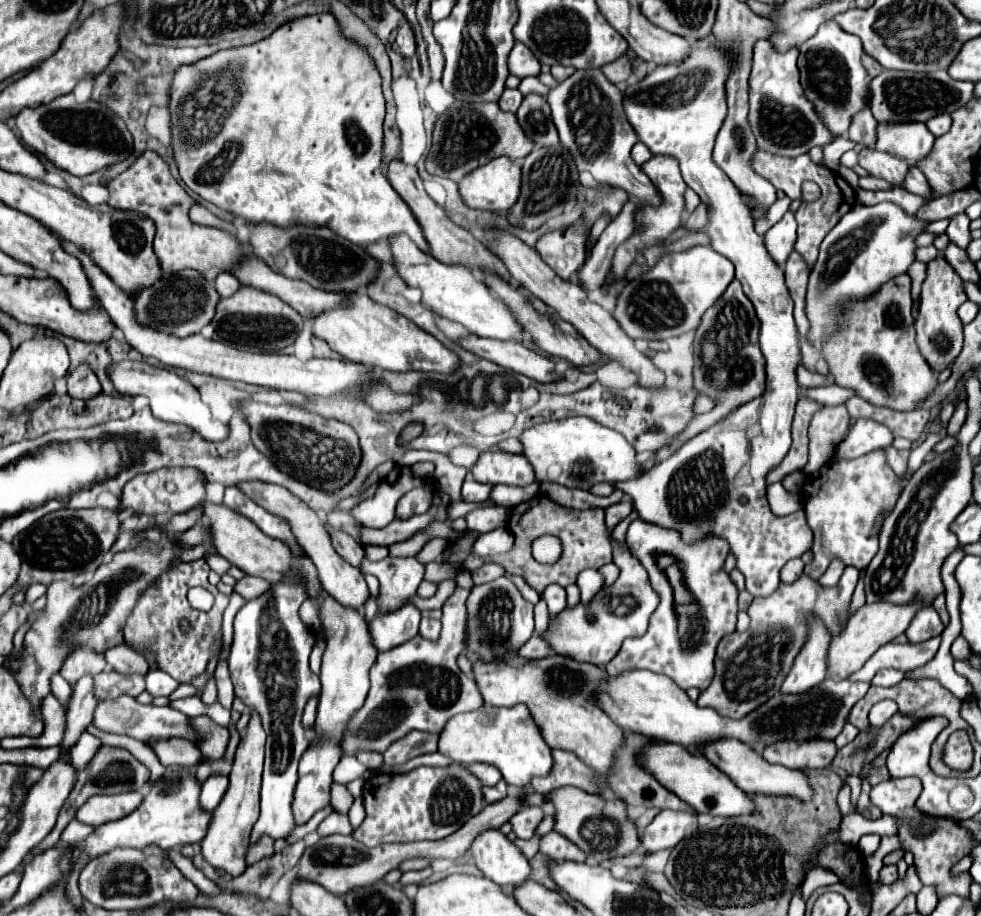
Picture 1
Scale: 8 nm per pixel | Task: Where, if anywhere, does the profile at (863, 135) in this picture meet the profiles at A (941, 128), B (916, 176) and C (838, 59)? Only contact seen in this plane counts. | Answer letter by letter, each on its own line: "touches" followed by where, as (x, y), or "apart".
A: apart
B: apart
C: touches (852, 117)

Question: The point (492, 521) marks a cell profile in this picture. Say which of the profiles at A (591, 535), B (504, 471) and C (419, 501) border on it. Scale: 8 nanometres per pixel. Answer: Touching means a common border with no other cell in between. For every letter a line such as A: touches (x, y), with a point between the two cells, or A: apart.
A: touches (509, 516)
B: apart
C: apart

